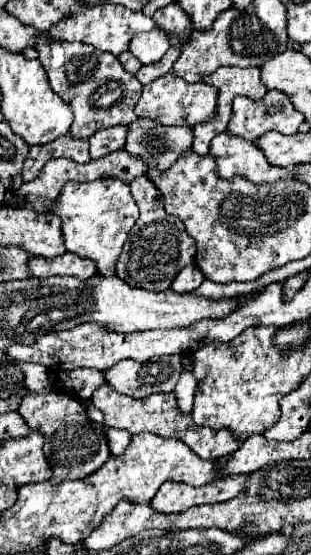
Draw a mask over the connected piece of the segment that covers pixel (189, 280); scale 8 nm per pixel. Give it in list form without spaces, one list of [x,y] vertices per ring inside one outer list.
[[[187,265],[187,267],[175,277],[171,289],[177,291],[177,293],[189,293],[189,291],[197,289],[197,287],[203,283],[203,279],[205,279],[205,277],[201,275],[201,271],[199,271],[195,265]]]

